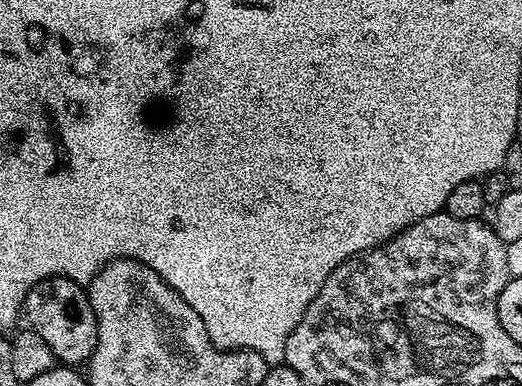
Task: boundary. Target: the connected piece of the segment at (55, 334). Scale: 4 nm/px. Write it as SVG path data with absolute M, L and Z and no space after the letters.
M48 277L25 296L24 316L29 316L28 324L51 347L54 358L65 367L81 367L92 357L97 346L97 320L89 302L86 286L69 277Z

